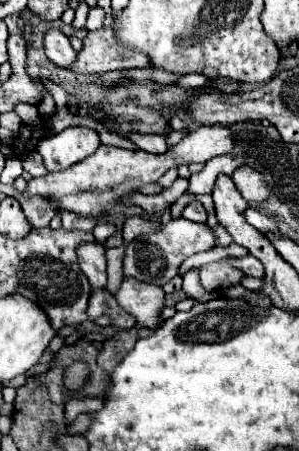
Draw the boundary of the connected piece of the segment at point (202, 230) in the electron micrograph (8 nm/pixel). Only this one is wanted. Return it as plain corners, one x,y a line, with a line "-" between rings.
185,218
169,220
169,224
165,224
159,232
143,236
143,238
139,238
133,244
127,246
125,260
123,260
123,276
125,278
135,278
135,280
141,280
141,282
147,282
147,284
163,286
179,274
179,268
185,262
185,258
189,258
191,254
197,254
197,252
211,250
215,246
217,246
215,244
215,234
205,224
189,222

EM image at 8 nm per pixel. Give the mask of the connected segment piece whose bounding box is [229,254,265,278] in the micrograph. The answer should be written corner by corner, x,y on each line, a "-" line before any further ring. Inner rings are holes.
247,254
247,256
243,256
243,258
233,258
229,260
229,263
253,278
263,278
263,276
265,276
263,264
261,264
257,258
253,258
251,254

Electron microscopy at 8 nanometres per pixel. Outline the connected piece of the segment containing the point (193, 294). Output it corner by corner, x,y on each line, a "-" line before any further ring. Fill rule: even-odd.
191,268
183,276
183,292
193,301
202,303
218,297
217,293
208,292
202,287
199,279
199,270
197,268

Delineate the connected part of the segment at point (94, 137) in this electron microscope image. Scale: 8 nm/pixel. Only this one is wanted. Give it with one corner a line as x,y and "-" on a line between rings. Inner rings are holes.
65,128
63,132
41,140
37,150
43,156
47,170
57,172
91,156
99,144
99,134
91,128

